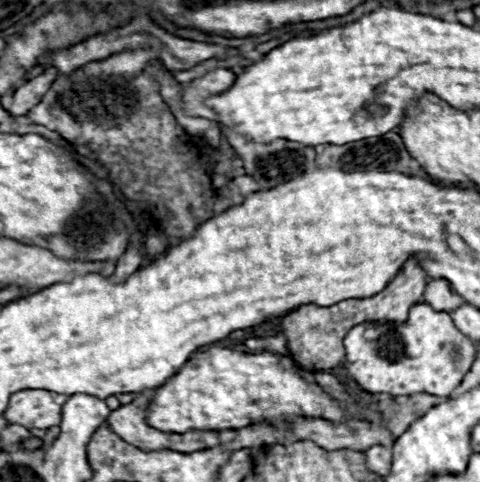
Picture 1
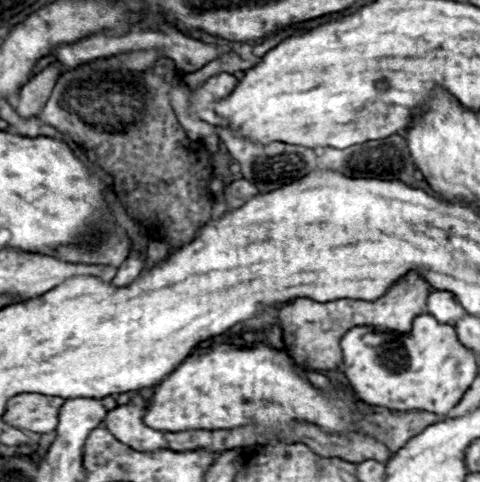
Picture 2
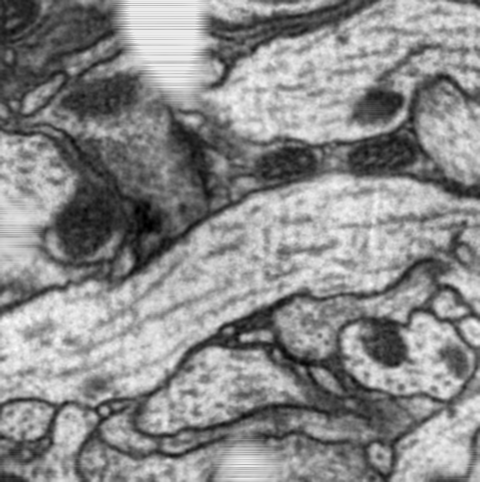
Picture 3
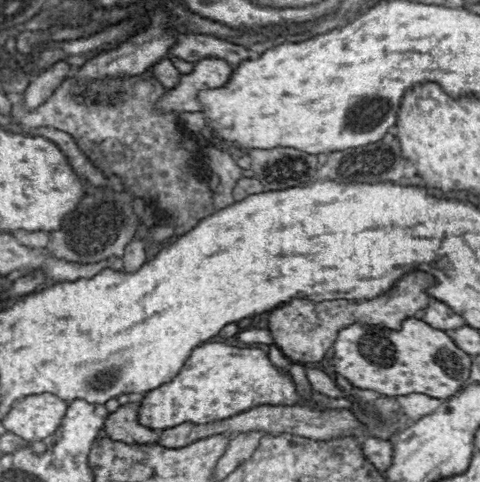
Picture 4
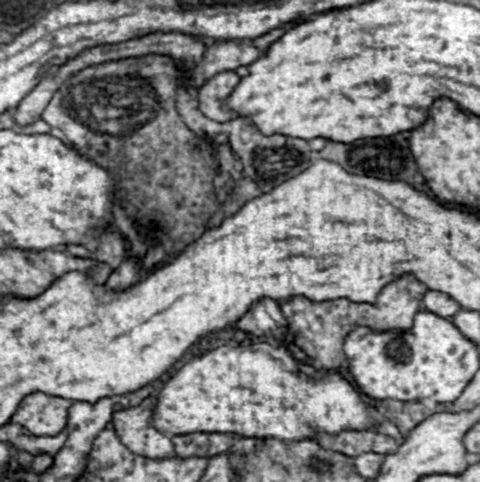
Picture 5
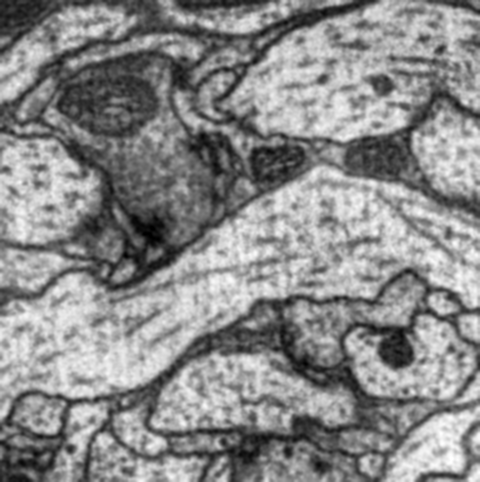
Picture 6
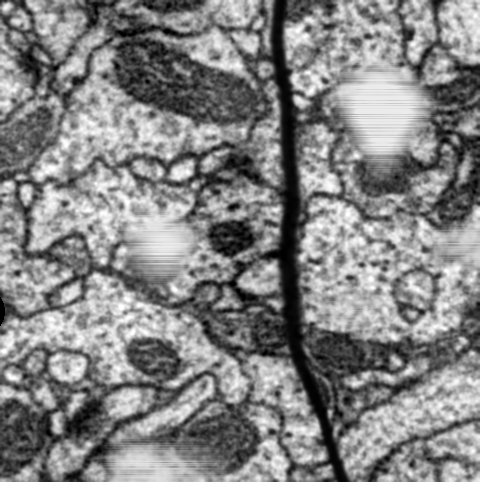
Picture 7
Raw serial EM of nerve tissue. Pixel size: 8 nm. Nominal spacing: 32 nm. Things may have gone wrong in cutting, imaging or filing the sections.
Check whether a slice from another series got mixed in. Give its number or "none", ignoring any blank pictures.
7

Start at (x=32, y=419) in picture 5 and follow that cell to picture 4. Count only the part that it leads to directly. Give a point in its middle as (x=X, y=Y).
(x=37, y=418)

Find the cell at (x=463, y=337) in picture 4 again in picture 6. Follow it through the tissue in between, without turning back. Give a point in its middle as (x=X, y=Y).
(x=471, y=325)

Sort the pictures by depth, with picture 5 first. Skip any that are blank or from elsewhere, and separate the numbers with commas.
5, 6, 2, 1, 3, 4

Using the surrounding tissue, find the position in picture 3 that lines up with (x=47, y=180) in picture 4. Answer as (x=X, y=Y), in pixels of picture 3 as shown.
(x=42, y=172)

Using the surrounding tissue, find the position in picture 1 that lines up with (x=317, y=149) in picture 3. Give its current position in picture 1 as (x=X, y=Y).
(x=310, y=150)

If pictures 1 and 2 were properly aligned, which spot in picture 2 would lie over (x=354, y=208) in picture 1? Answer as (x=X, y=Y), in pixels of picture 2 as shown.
(x=356, y=214)

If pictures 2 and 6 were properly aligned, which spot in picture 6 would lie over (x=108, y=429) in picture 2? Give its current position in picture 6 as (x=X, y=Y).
(x=111, y=432)

